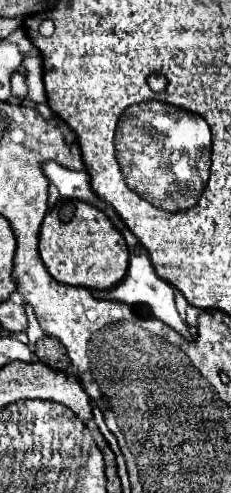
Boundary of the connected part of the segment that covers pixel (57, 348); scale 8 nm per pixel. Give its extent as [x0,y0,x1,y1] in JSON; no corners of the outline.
[36,338,70,372]

